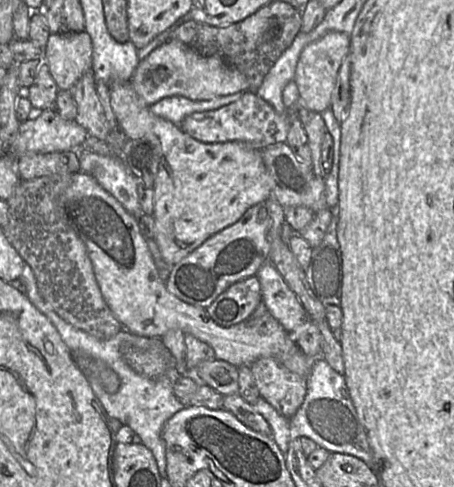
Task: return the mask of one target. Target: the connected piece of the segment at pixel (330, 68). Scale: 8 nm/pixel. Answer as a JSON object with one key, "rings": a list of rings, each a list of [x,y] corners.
{"rings":[[[337,31],[328,32],[303,49],[297,63],[294,81],[299,90],[300,101],[307,109],[321,113],[331,108],[331,97],[338,71],[349,51],[350,36]]]}

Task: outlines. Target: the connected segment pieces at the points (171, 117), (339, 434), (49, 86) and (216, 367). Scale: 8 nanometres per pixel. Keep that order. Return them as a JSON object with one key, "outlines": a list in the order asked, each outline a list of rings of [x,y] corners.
{"outlines":[[[[244,92],[216,97],[211,100],[194,101],[183,96],[166,97],[150,106],[150,111],[176,125],[180,125],[185,117],[208,110],[215,110],[234,103],[242,98]]],[[[318,357],[306,379],[306,389],[302,405],[291,418],[286,418],[279,414],[263,397],[259,397],[253,404],[254,409],[269,424],[272,438],[282,453],[285,455],[291,440],[305,436],[330,453],[343,453],[355,456],[371,468],[373,456],[368,443],[367,433],[352,403],[344,374],[339,374],[323,357]]],[[[42,62],[38,68],[37,75],[25,92],[34,112],[42,112],[45,109],[53,108],[59,88],[53,80],[48,65]]],[[[214,359],[204,361],[185,375],[198,386],[207,385],[223,396],[238,394],[238,368],[226,361]]]]}

